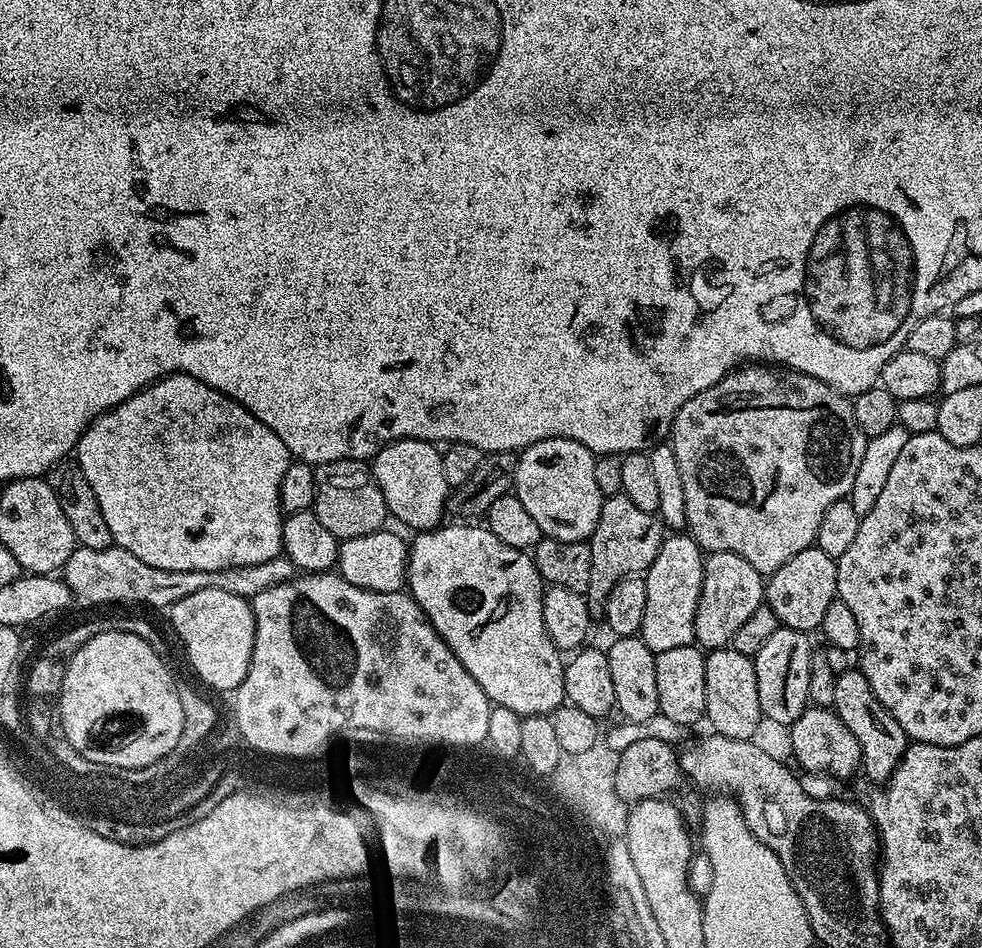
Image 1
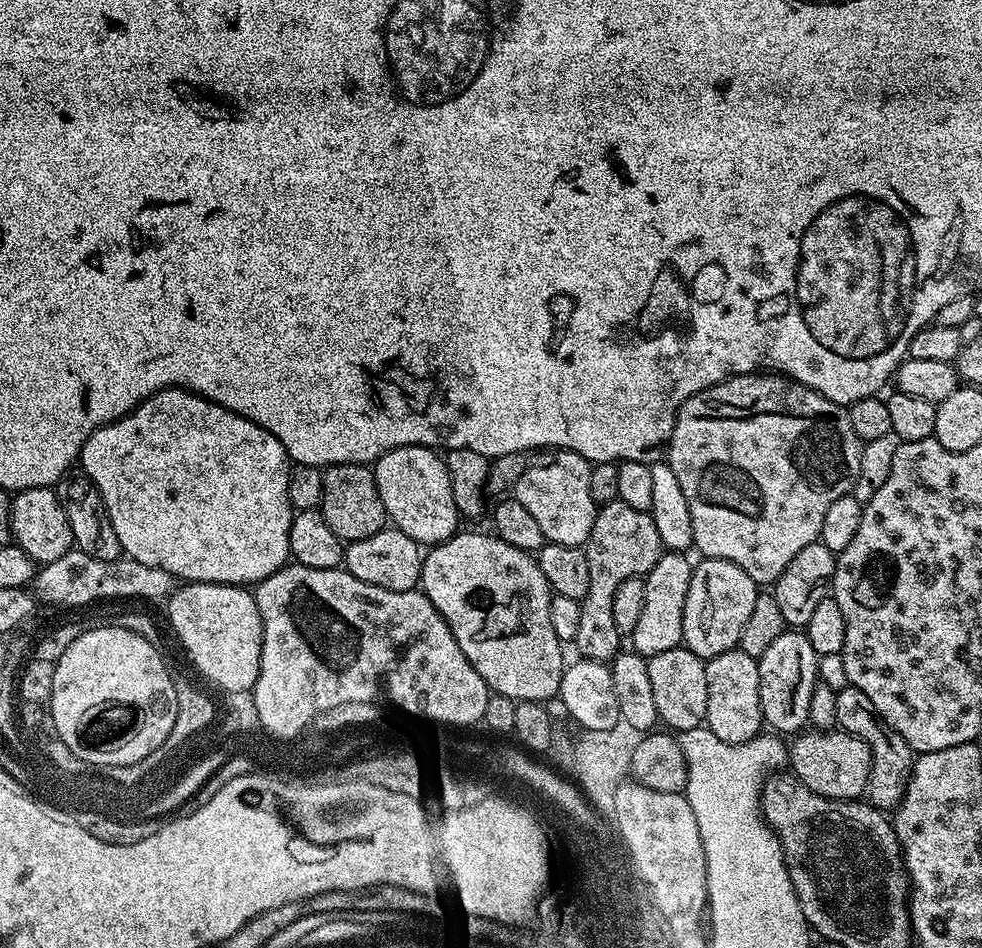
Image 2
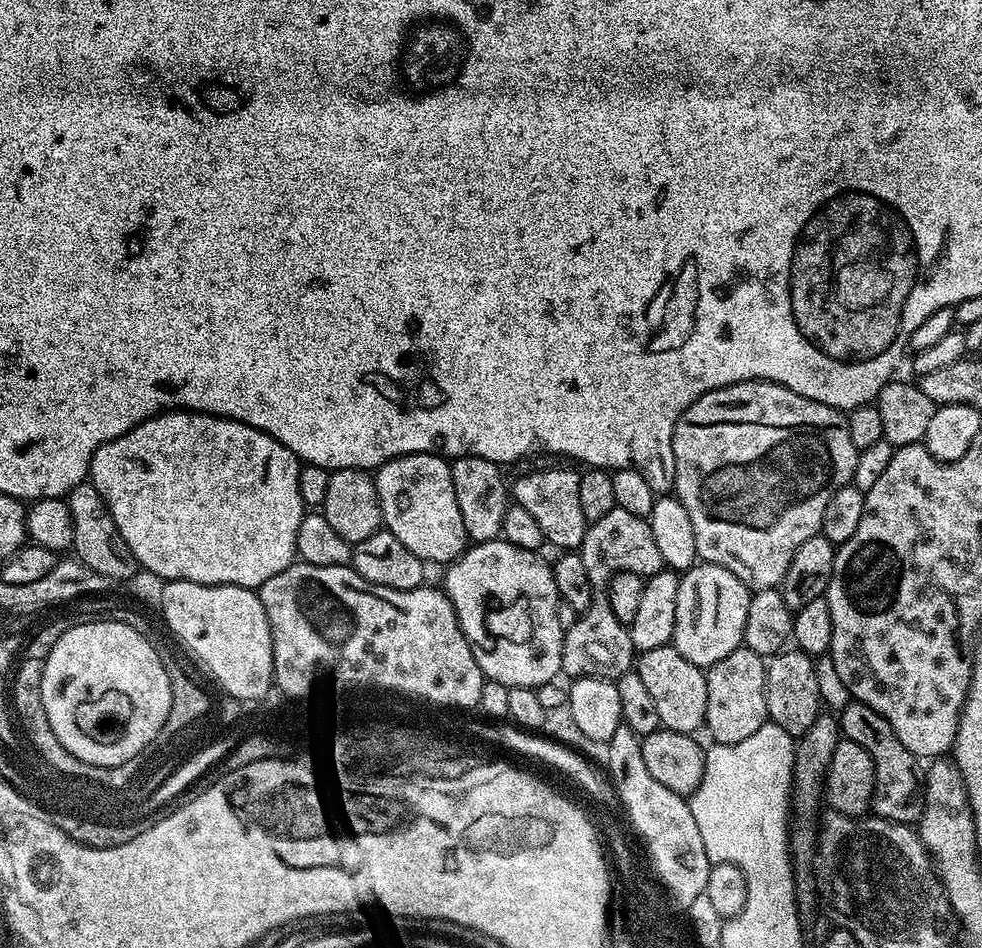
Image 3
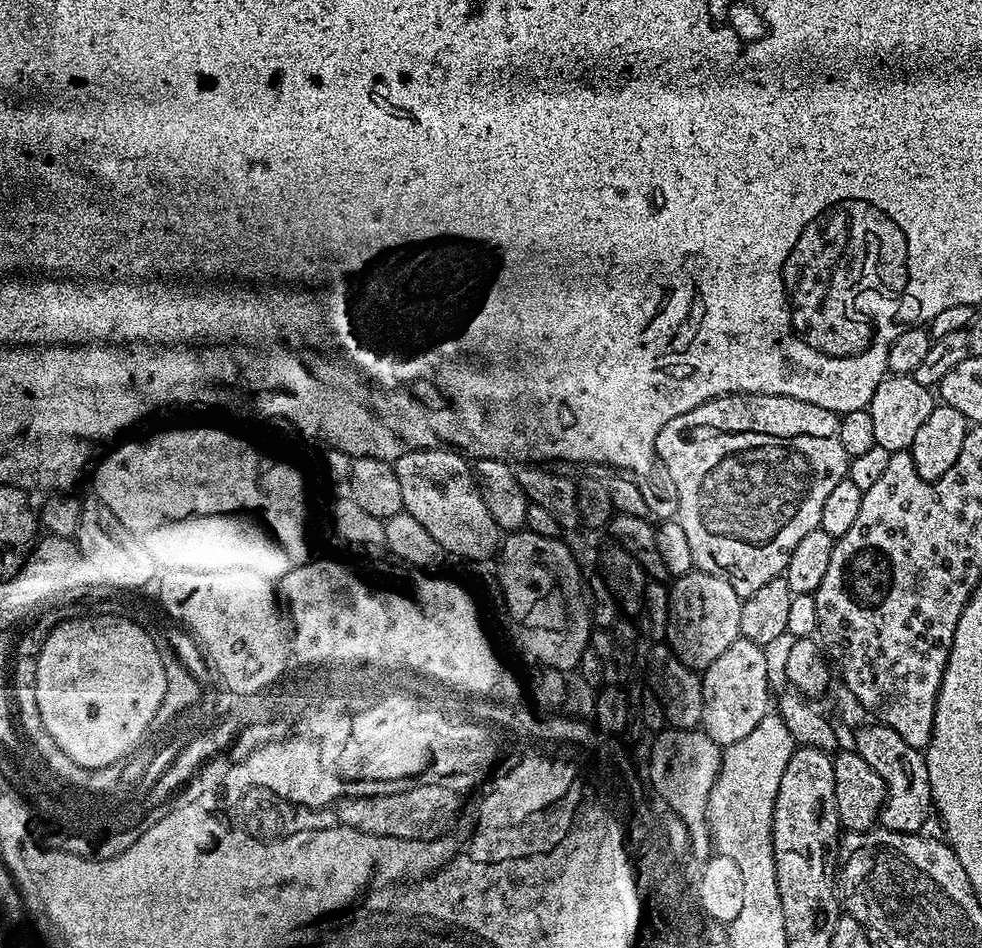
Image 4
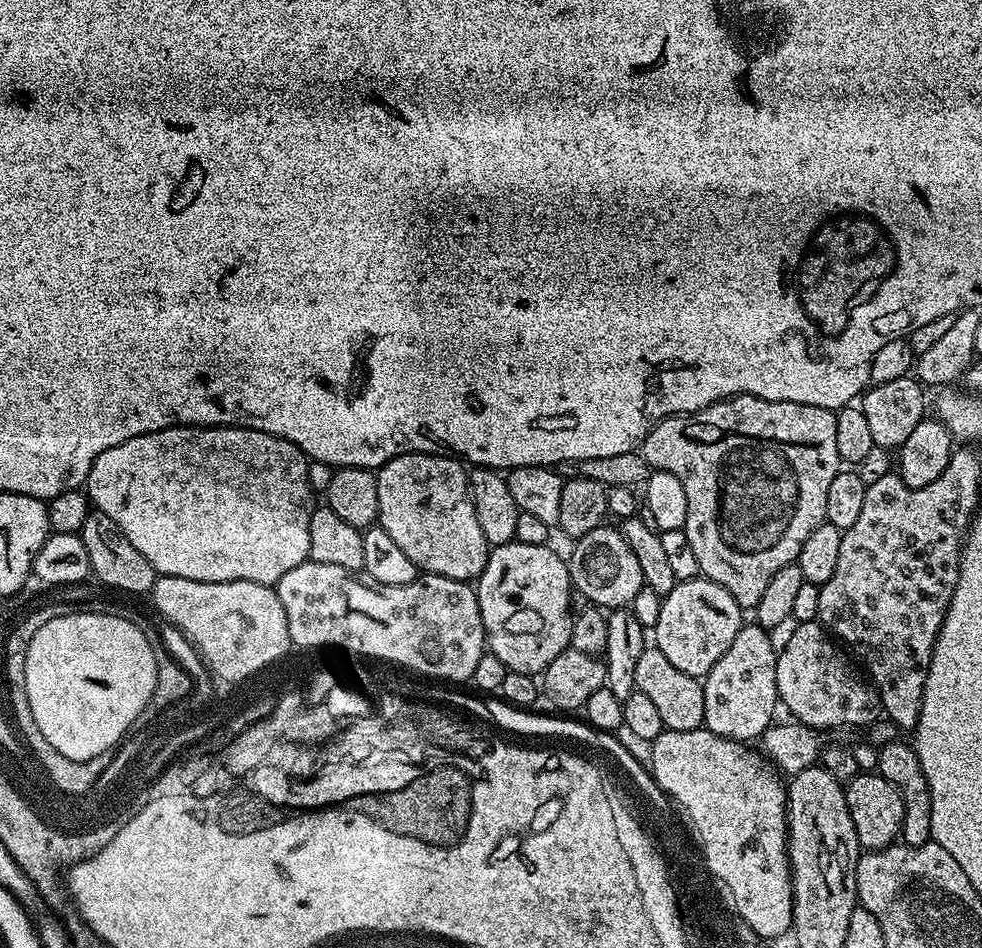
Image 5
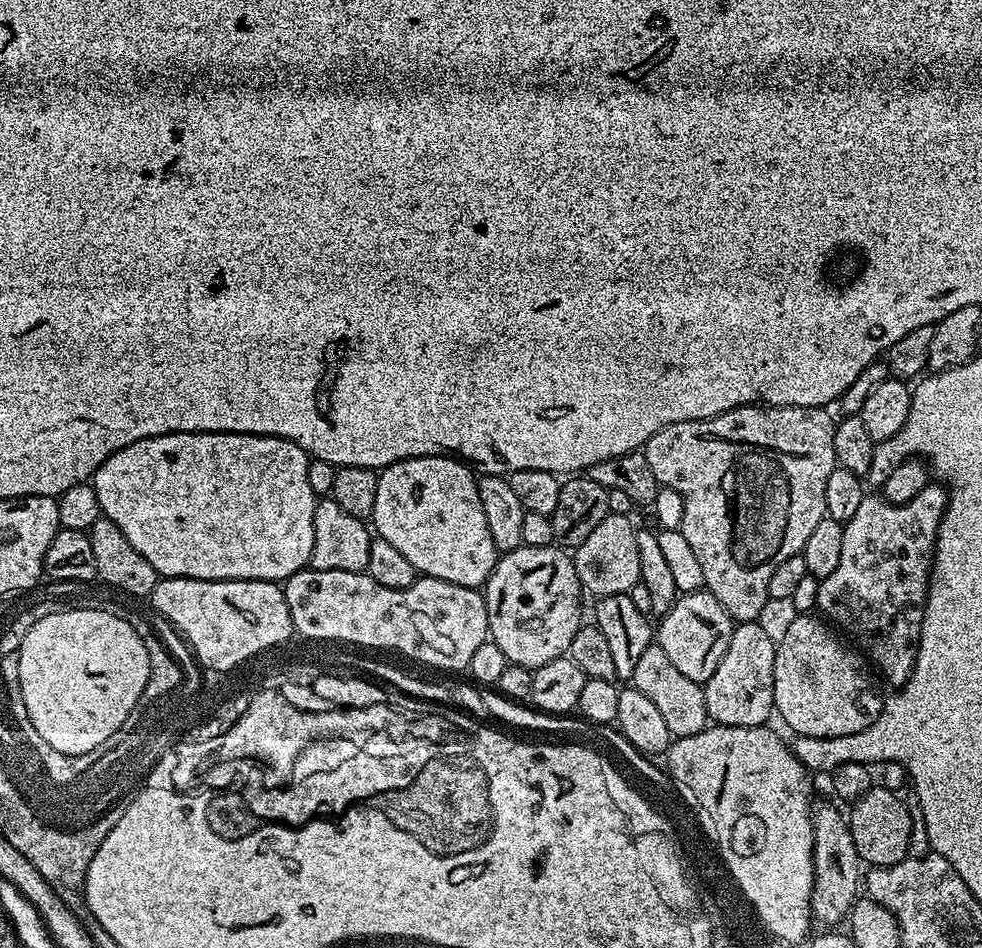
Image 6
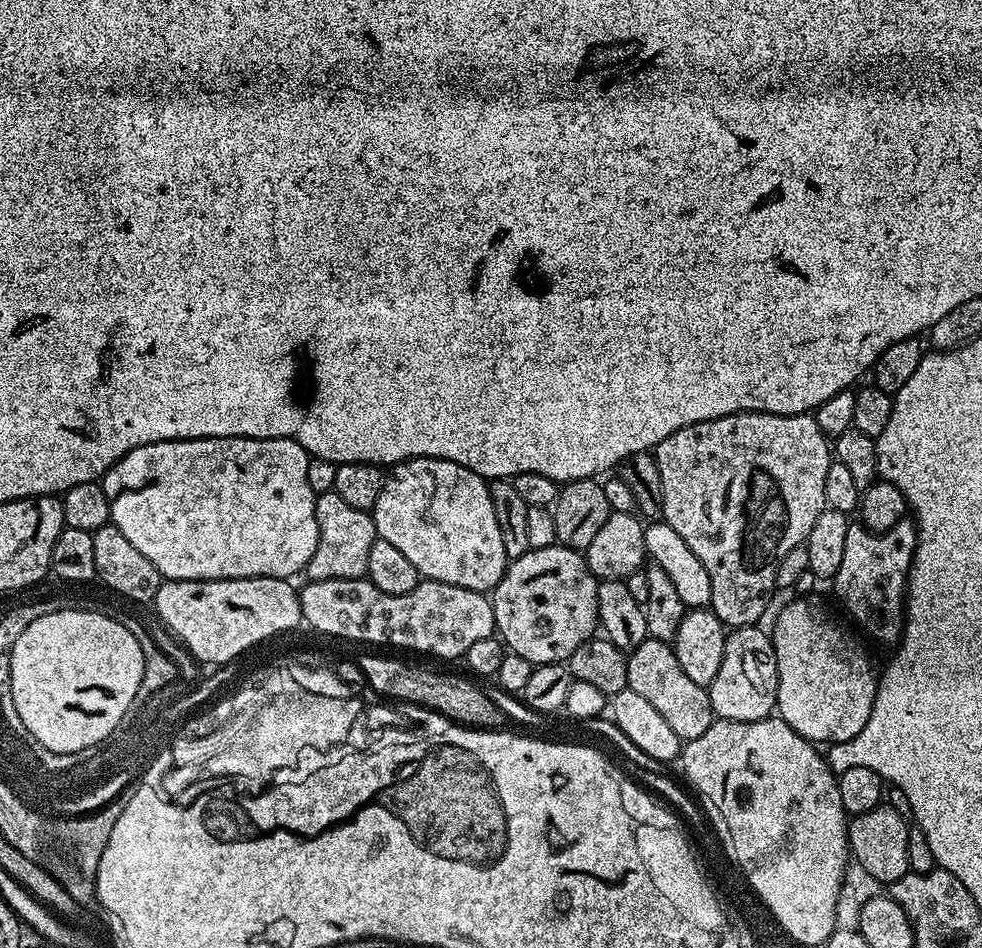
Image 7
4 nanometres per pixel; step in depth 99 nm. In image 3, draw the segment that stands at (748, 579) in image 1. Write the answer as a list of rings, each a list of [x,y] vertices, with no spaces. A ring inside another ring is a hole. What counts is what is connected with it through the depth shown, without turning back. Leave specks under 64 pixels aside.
[[[698,562],[680,576],[678,607],[674,609],[673,648],[682,658],[702,669],[712,667],[734,649],[741,647],[746,630],[746,610],[750,606],[750,590],[730,570]]]

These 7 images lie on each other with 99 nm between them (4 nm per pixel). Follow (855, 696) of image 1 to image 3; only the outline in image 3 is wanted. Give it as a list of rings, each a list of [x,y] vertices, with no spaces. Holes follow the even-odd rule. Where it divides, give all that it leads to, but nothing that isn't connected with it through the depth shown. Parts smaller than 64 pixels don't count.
[[[848,702],[848,705],[838,712],[838,719],[843,739],[858,742],[858,746],[862,746],[862,750],[866,750],[874,762],[876,781],[871,811],[882,820],[915,825],[924,809],[924,776],[921,761],[914,754],[910,754],[910,750],[906,750],[902,742],[898,742],[898,734],[894,734],[890,722],[886,722],[882,714],[870,710],[870,706]]]

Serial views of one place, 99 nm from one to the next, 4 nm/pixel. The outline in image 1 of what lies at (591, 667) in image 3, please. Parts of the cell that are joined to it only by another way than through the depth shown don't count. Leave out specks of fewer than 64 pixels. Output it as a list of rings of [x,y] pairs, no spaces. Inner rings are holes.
[[[609,496],[604,501],[598,526],[590,537],[590,586],[586,593],[588,613],[593,618],[603,617],[604,603],[610,598],[610,590],[618,586],[624,576],[638,576],[647,573],[648,567],[658,558],[658,550],[666,539],[666,529],[653,513],[638,510],[634,502],[625,496]]]

